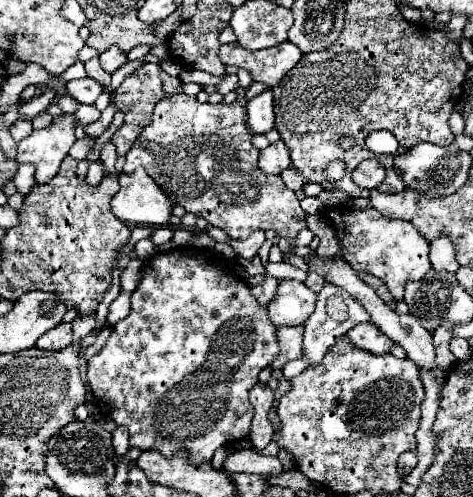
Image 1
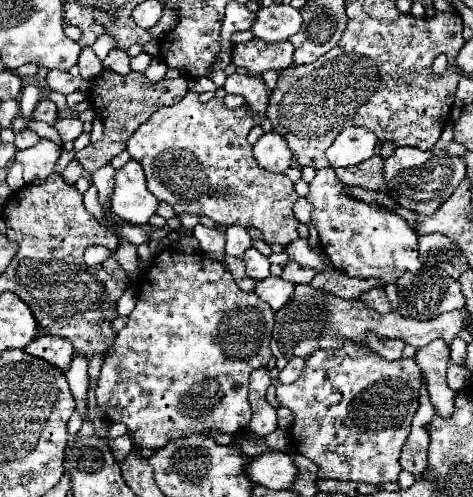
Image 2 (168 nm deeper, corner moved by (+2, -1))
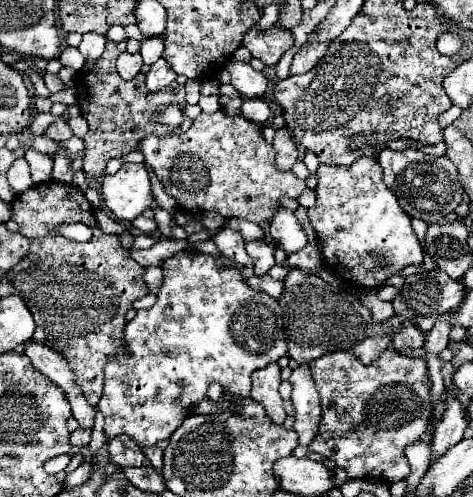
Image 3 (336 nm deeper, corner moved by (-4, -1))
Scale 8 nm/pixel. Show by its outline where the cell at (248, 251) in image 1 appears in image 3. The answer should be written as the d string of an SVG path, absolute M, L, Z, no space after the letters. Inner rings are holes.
M224 227L216 237L214 237L214 243L218 245L220 253L222 255L230 255L232 259L236 259L240 265L252 265L252 259L250 255L246 253L244 249L244 239L238 231L230 229L230 227Z

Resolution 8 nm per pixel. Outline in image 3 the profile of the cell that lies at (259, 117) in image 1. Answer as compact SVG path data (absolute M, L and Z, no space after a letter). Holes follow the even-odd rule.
M228 63L226 69L232 75L232 85L240 95L246 97L264 97L264 93L268 91L268 79L260 73L254 71L248 63Z

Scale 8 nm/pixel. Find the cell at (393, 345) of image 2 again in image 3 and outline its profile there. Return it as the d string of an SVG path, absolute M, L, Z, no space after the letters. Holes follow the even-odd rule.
M406 325L400 329L400 335L396 335L394 339L394 349L418 349L424 345L424 335L414 327L414 325Z

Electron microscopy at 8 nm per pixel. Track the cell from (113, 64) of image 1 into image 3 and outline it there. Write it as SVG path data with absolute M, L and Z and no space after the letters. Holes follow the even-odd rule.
M122 53L118 57L118 73L122 79L134 79L140 73L140 67L142 67L140 53L136 53L136 55Z

